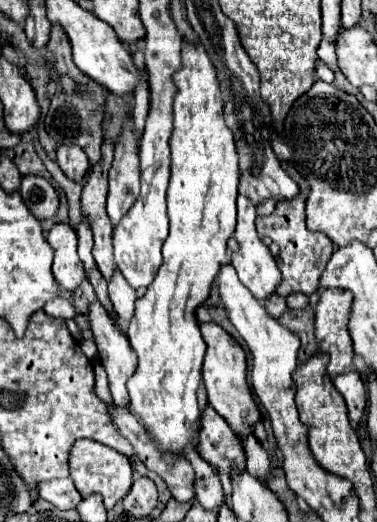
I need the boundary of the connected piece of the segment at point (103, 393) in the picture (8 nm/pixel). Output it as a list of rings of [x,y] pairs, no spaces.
[[[98,360],[94,362],[94,372],[96,372],[96,384],[94,384],[96,396],[100,400],[104,400],[106,406],[112,406],[112,396],[110,396],[110,390],[108,390],[108,378],[106,378],[106,372],[104,372],[104,368]]]

